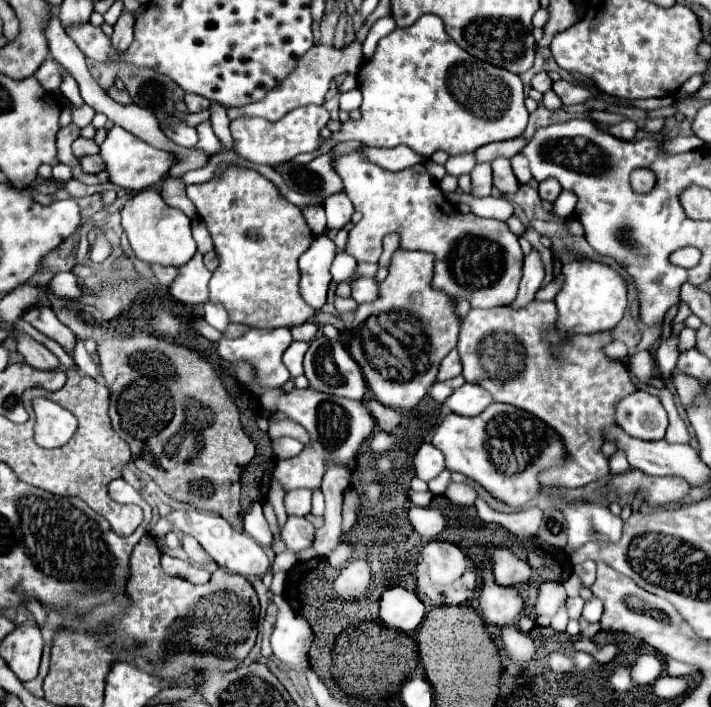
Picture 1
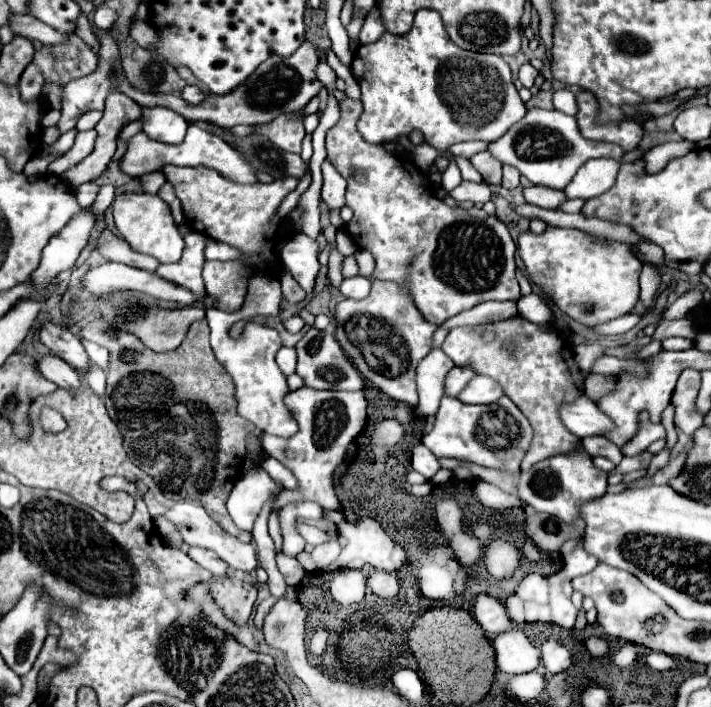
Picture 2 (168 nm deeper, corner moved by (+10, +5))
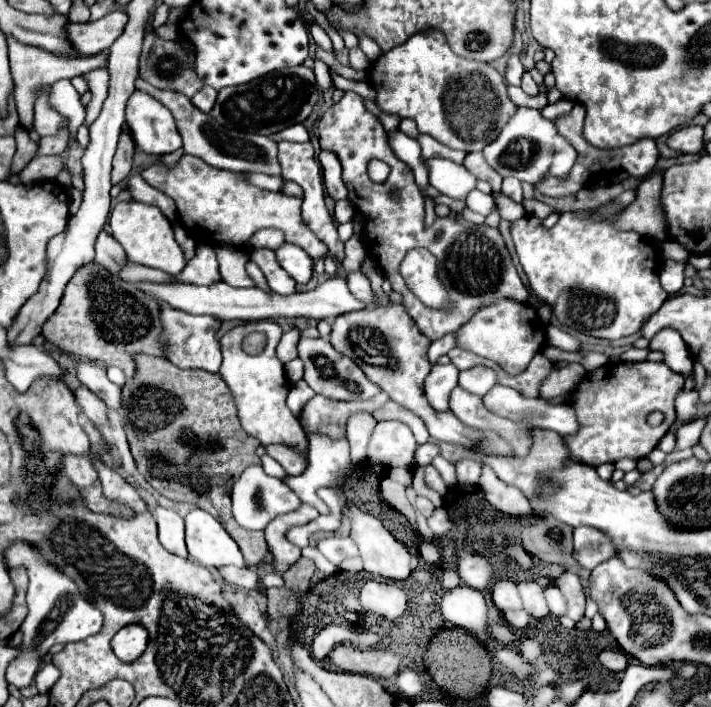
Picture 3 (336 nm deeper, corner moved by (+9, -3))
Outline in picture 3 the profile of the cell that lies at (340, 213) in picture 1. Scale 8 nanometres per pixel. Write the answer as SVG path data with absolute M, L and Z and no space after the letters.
M322 150L318 160L320 160L320 166L322 166L322 178L324 178L326 192L334 200L344 200L348 192L346 192L346 186L342 182L342 166L340 166L340 160L338 160L336 152Z

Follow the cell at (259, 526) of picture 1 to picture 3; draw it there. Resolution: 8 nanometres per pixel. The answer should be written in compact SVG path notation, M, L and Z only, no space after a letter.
M250 466L242 472L242 476L234 482L232 490L232 512L236 522L246 530L264 530L270 520L274 520L280 514L294 512L302 506L302 500L290 490L290 486L284 480L272 478L264 472L262 466Z

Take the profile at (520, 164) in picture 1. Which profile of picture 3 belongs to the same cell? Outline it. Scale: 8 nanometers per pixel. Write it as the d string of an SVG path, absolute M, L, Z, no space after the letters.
M504 178L502 194L512 198L514 202L522 202L522 186L520 186L520 182L516 178Z

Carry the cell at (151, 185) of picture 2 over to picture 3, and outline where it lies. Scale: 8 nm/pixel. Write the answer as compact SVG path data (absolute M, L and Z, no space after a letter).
M132 174L128 180L128 192L136 202L144 202L144 204L152 204L158 206L162 210L162 214L170 220L170 222L178 222L178 212L176 212L176 204L174 200L170 200L166 194L158 192L156 188L152 188L150 184L146 184L146 180L140 174Z

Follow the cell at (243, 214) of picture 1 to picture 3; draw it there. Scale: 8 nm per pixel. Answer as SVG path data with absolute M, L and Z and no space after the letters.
M182 156L174 168L166 168L164 164L153 164L142 172L142 177L148 184L170 196L182 220L182 226L190 232L196 232L202 242L214 244L220 234L220 242L232 246L246 246L248 238L260 228L278 228L284 232L286 242L298 244L312 259L318 259L328 254L326 244L306 228L302 220L302 198L286 196L282 192L268 192L262 188L254 188L242 180L242 174L230 170L210 168L202 164L202 160L194 156Z

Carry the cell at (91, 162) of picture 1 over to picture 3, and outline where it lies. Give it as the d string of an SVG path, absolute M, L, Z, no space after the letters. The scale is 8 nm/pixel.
M122 132L120 142L118 142L118 150L116 150L116 156L114 156L112 184L120 184L122 180L128 178L128 174L132 170L132 156L134 156L134 144L132 144L130 136Z

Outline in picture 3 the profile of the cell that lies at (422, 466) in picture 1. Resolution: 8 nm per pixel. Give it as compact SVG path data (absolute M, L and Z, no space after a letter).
M426 466L426 468L424 468L424 482L426 482L428 488L436 490L440 496L444 496L444 494L448 492L444 480L440 478L440 474L438 474L438 470L436 470L434 466Z

